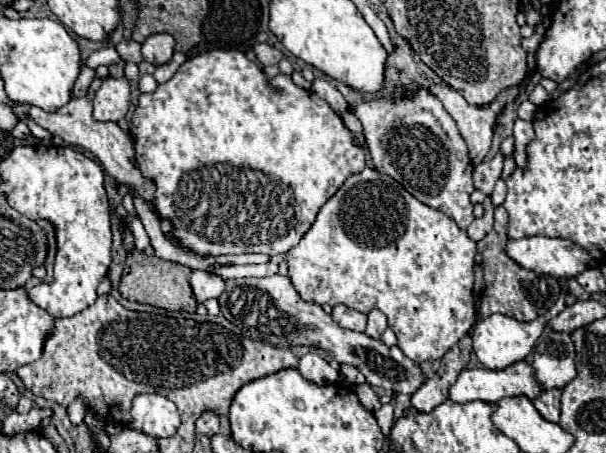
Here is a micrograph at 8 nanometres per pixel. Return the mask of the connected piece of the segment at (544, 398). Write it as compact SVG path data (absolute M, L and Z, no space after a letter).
M547 389L541 397L533 401L535 409L541 413L543 419L557 423L559 421L559 405L561 405L561 389Z

